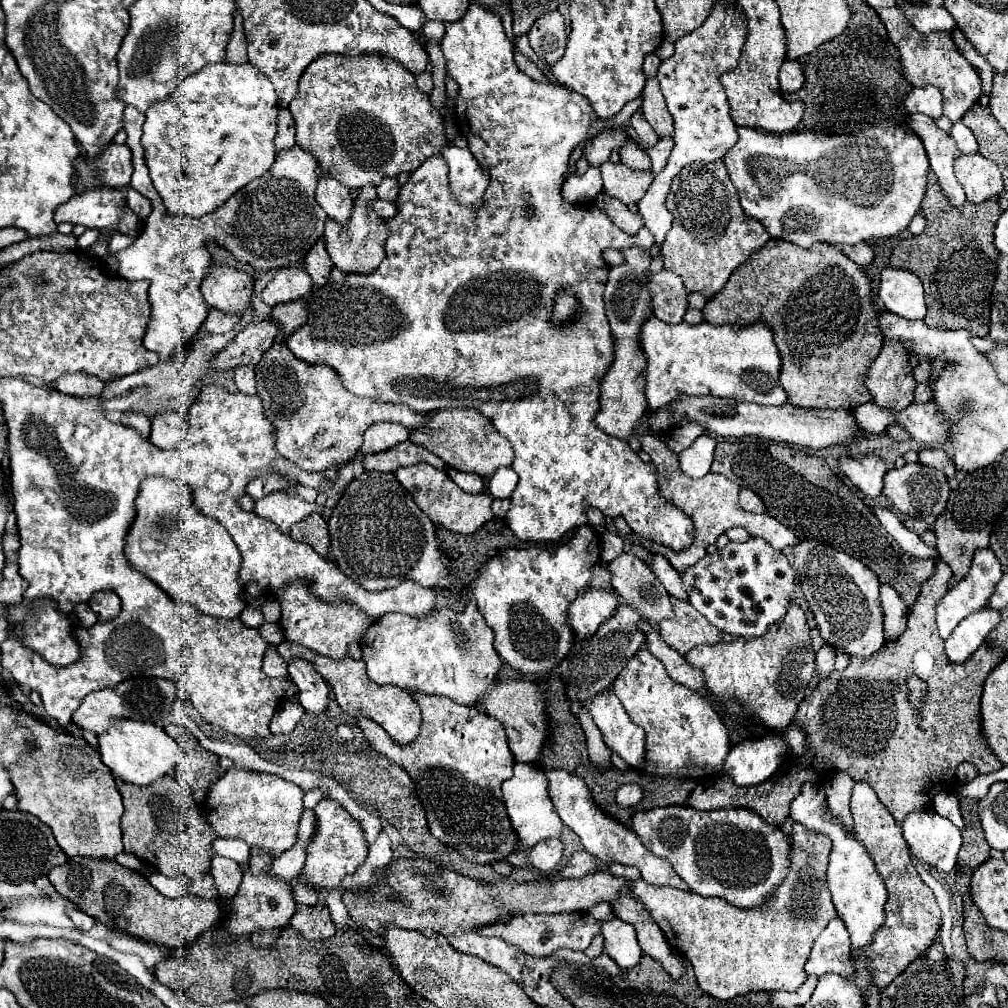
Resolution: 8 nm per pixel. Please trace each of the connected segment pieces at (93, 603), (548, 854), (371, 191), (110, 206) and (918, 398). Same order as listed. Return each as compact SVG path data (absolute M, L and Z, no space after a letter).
M98 591L88 601L90 609L96 613L98 621L110 621L120 613L120 599L114 591Z
M548 839L548 841L542 841L538 843L534 849L526 851L526 853L520 853L520 851L514 851L510 857L506 857L504 861L512 867L520 867L524 865L524 861L530 861L532 865L540 867L542 873L550 875L552 871L556 871L556 865L560 865L562 861L562 841L560 839Z
M364 185L362 189L354 191L354 209L346 225L338 225L336 221L326 219L326 229L324 229L326 251L332 257L332 263L344 273L370 273L384 259L384 245L386 245L388 229L386 229L384 219L380 219L378 213L372 211L372 203L376 199L378 199L376 185Z
M90 189L60 205L54 213L54 223L70 221L74 225L116 233L118 221L122 219L122 205L126 205L126 195L120 189Z
M919 383L914 392L913 403L925 403L932 398L932 389L927 383Z

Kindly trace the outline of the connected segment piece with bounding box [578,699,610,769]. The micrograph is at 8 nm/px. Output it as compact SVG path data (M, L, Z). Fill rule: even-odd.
M586 699L586 701L582 703L582 711L580 711L578 719L580 719L580 723L582 723L582 729L586 731L586 737L588 737L586 741L588 741L590 761L592 761L594 765L600 765L600 767L606 769L606 767L610 765L610 749L606 747L600 729L594 725L592 715L588 713L588 703L590 703L590 699Z

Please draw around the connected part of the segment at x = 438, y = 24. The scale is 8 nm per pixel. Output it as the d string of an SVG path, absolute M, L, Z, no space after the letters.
M428 21L426 25L424 25L424 35L426 35L426 39L428 41L432 41L432 39L436 39L436 41L442 41L442 37L444 37L444 23L442 21Z

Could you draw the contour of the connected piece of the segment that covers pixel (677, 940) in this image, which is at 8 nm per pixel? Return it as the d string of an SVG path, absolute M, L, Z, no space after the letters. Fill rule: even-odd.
M794 823L792 827L792 865L788 869L786 881L776 889L776 893L758 909L738 909L724 899L718 897L702 897L690 891L678 891L674 887L658 887L650 885L644 879L632 881L632 893L642 901L646 911L664 931L672 949L690 959L698 985L716 999L732 999L738 995L754 993L754 991L796 991L804 981L804 963L810 955L810 949L816 937L824 931L830 919L836 917L836 909L830 899L828 883L826 883L826 867L832 841L818 833L810 831L804 825Z

